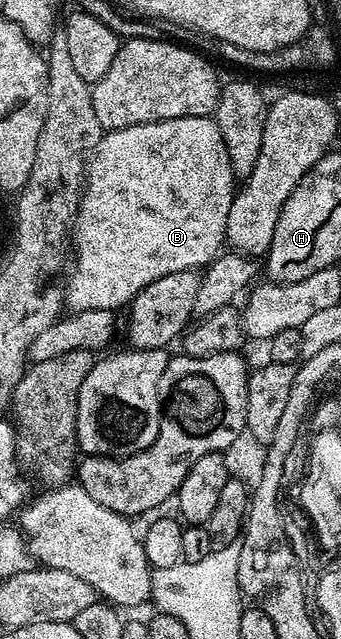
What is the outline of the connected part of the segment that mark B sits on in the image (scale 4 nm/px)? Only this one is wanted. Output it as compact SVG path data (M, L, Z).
M211 117L172 118L169 122L107 131L87 167L80 207L70 230L74 261L72 271L71 266L67 271L68 283L62 286L67 309L116 312L119 306L127 307L132 297L154 280L170 276L170 272L208 266L225 245L227 217L237 190L222 132Z

